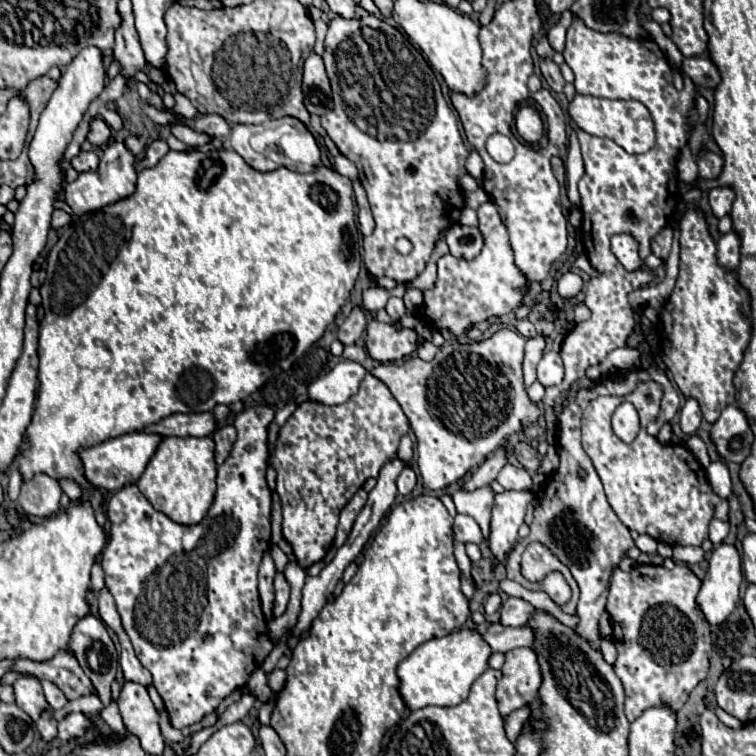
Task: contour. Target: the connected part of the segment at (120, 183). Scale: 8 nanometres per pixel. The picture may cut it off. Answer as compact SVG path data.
M112 141L104 147L104 155L100 159L100 167L90 173L80 173L74 183L68 183L64 187L66 203L72 207L74 215L84 215L88 211L96 211L100 207L106 207L108 203L116 203L120 199L126 199L136 191L136 159L134 155L124 147L124 143Z

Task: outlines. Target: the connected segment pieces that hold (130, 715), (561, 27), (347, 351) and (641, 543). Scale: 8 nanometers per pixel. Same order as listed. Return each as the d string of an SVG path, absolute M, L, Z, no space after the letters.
M126 681L118 697L118 709L128 733L138 737L140 747L148 755L162 755L164 739L158 725L160 717L148 697L148 691L138 683Z
M566 11L566 13L560 15L558 23L548 31L548 43L550 43L550 47L552 47L554 51L560 51L560 53L562 53L564 41L566 41L566 31L568 31L570 23L572 23L572 13Z
M348 345L344 347L344 359L350 359L350 361L358 361L358 363L364 363L366 361L366 349L362 345Z
M640 535L636 539L636 547L642 551L642 553L648 553L648 555L654 555L656 553L656 541L650 537L650 535Z

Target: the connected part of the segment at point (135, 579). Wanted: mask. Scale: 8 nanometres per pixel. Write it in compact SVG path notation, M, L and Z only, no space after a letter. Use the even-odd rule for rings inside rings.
M252 407L252 409L246 409L246 411L242 411L242 413L238 413L234 417L234 427L238 431L238 439L236 439L236 443L234 443L228 459L218 467L218 491L216 491L214 503L212 503L208 515L204 517L204 521L198 523L198 525L180 525L180 523L174 523L164 513L156 511L148 503L148 499L138 491L136 485L122 487L108 501L106 517L110 521L110 539L108 539L108 543L106 543L106 547L104 547L102 555L100 555L104 573L106 573L106 587L114 595L118 613L122 617L124 631L128 633L128 637L132 641L132 647L136 651L136 657L152 673L154 687L160 693L160 697L164 699L164 705L166 705L166 711L170 715L172 725L178 727L178 729L190 727L190 725L202 721L206 715L210 715L222 703L224 697L228 697L236 689L242 689L246 685L248 677L252 675L252 671L256 671L262 665L262 661L266 659L266 655L272 651L272 641L268 637L268 625L266 625L264 613L260 609L260 597L258 597L258 589L256 589L256 585L258 585L258 579L256 579L258 567L260 567L260 561L262 561L264 551L270 545L270 489L266 485L266 467L268 467L268 459L270 459L268 427L270 427L272 421L274 421L274 411L270 407ZM186 601L192 601L194 607L188 609L186 607L188 605Z

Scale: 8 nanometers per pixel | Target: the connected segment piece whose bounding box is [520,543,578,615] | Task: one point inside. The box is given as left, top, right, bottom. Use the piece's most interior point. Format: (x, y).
(537, 561)

